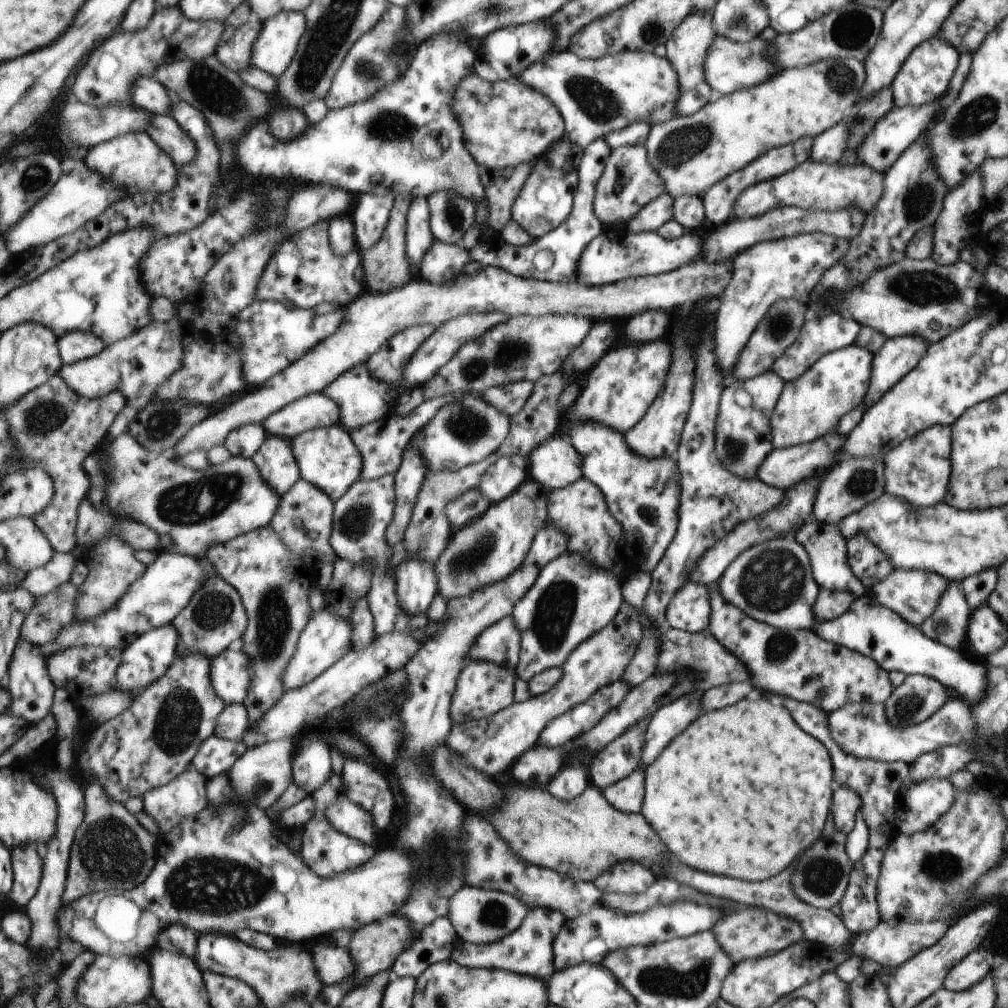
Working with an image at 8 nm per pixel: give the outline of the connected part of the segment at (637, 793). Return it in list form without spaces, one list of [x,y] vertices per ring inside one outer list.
[[[646,766],[628,774],[623,780],[617,781],[607,788],[602,788],[608,802],[624,813],[639,813],[644,797],[644,772]]]

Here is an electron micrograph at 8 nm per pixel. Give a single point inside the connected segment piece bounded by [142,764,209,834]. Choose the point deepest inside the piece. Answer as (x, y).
(186, 796)

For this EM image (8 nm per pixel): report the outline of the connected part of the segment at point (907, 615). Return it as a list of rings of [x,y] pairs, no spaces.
[[[893,569],[883,581],[873,585],[870,592],[881,606],[890,608],[908,623],[919,627],[935,612],[936,606],[939,604],[940,598],[944,596],[949,583],[949,580],[941,575],[924,570]]]

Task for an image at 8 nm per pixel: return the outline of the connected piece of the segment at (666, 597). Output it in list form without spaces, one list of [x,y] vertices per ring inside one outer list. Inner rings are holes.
[[[705,328],[701,342],[693,346],[695,352],[695,384],[691,408],[687,414],[677,445],[676,465],[680,471],[681,514],[679,527],[663,559],[656,565],[650,576],[650,585],[641,601],[642,615],[659,632],[669,624],[666,622],[665,609],[675,591],[688,580],[688,574],[695,568],[700,556],[737,524],[757,518],[771,508],[779,507],[784,499],[784,492],[775,487],[765,486],[759,479],[745,480],[731,476],[723,470],[715,458],[713,425],[719,392],[725,382],[719,378],[715,358],[711,352],[711,328]]]

